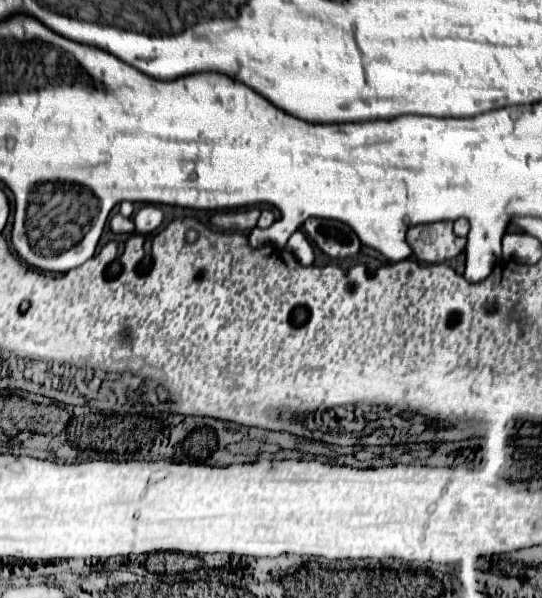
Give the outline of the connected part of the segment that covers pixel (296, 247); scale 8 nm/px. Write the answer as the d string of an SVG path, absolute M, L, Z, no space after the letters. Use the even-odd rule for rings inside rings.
M296 231L290 239L288 239L288 245L286 249L290 253L296 255L296 259L302 263L302 265L310 265L314 261L314 251L312 251L312 245L310 241L304 237L302 231Z

